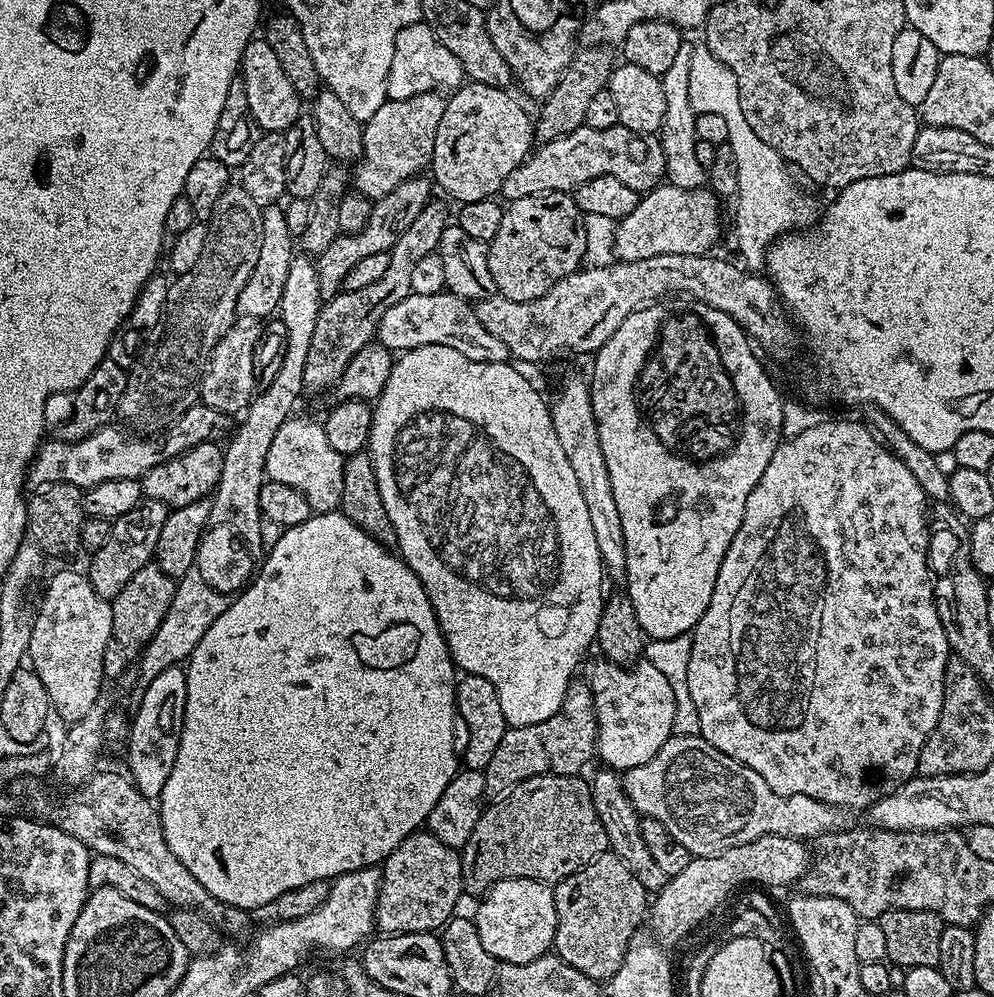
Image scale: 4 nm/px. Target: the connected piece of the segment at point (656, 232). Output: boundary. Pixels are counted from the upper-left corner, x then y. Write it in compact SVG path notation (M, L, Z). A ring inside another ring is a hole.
M661 183L650 192L643 193L634 206L634 214L626 214L616 224L614 252L621 261L653 257L658 254L702 255L711 253L720 240L720 204L715 192Z

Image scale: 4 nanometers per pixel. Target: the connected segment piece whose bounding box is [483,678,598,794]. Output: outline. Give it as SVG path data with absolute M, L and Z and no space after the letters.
M573 678L568 684L568 693L564 696L564 706L561 711L555 712L546 722L538 722L534 726L518 726L509 728L502 734L502 742L498 742L498 750L490 757L490 762L484 767L484 787L489 793L507 794L513 786L521 780L529 780L535 776L574 776L583 773L588 759L593 759L596 752L596 735L598 734L598 722L594 710L594 698L587 679Z

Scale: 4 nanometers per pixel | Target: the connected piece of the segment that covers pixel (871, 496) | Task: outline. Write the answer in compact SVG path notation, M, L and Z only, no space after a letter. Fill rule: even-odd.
M828 420L802 430L796 437L785 439L774 450L774 458L770 458L770 466L758 478L758 486L750 490L750 498L746 498L746 514L742 514L742 526L738 526L738 534L734 534L734 542L726 550L722 558L722 566L718 566L718 578L714 582L714 594L710 594L710 606L706 606L706 614L692 629L692 649L690 650L690 667L686 669L686 686L690 686L690 698L694 698L694 710L698 710L700 735L710 746L722 750L722 754L730 754L738 762L750 766L762 778L766 778L766 786L783 796L790 794L806 794L806 798L814 798L818 802L833 804L835 808L861 808L867 810L878 803L884 796L898 790L906 781L917 775L918 758L922 754L922 746L926 746L926 738L930 738L930 730L938 722L938 714L942 714L944 701L944 675L946 662L950 659L950 649L946 630L942 630L942 618L938 618L936 609L936 589L934 587L933 569L930 567L930 539L928 540L928 516L930 520L930 501L922 486L918 484L909 467L878 439L876 432L867 423L859 424L856 420Z

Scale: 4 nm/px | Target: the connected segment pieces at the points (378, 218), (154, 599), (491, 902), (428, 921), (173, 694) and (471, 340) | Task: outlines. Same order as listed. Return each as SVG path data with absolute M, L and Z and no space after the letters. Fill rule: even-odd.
M423 175L412 176L406 182L400 183L383 196L382 199L373 203L370 212L370 220L362 230L352 233L341 233L332 240L328 248L315 259L315 266L319 284L320 295L323 299L332 299L343 289L347 271L351 269L361 258L369 254L390 252L394 242L402 236L406 227L414 222L421 214L425 206L431 201L431 181Z
M154 562L142 566L126 586L122 586L122 594L112 601L112 629L110 642L106 642L104 655L105 677L120 676L128 663L135 661L145 646L154 638L158 626L162 626L162 618L166 618L166 610L170 610L170 602L174 598L176 580L168 576Z
M530 878L503 880L493 888L489 888L479 900L480 905L474 913L478 938L482 938L482 946L486 946L486 954L493 956L500 964L534 962L534 958L549 955L553 951L558 926L558 910L554 906L554 891L545 881Z
M427 830L411 832L382 865L376 928L384 934L435 933L452 919L457 911L456 903L464 895L460 852L443 844Z
M177 666L170 670L162 670L150 686L146 686L142 704L130 720L130 731L126 749L128 749L127 775L136 789L150 801L159 801L162 786L166 786L166 778L170 778L170 770L174 770L174 758L178 754L178 742L182 734L182 722L186 710L186 678L187 671Z
M447 290L438 294L418 294L413 291L402 298L402 302L390 306L390 310L382 314L376 340L396 354L418 346L450 346L450 350L458 350L458 354L466 354L466 358L474 362L507 364L510 360L505 342L486 330L476 317L473 305Z

